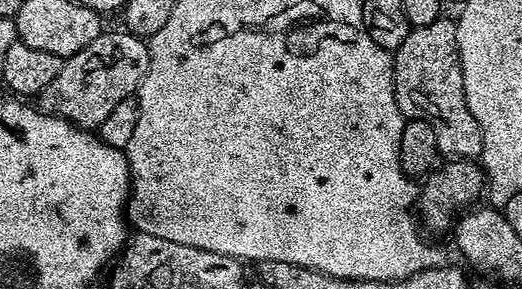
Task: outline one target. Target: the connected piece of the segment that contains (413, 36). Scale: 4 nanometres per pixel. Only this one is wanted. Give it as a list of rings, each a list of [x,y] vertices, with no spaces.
[[[442,17],[431,25],[413,27],[408,32],[406,41],[394,53],[392,65],[392,80],[396,90],[398,109],[405,120],[421,119],[434,129],[434,141],[438,141],[438,152],[449,160],[480,159],[482,153],[482,129],[478,129],[478,121],[474,121],[474,113],[466,105],[466,93],[462,85],[462,65],[458,57],[458,41],[456,40],[455,22],[448,17]]]

